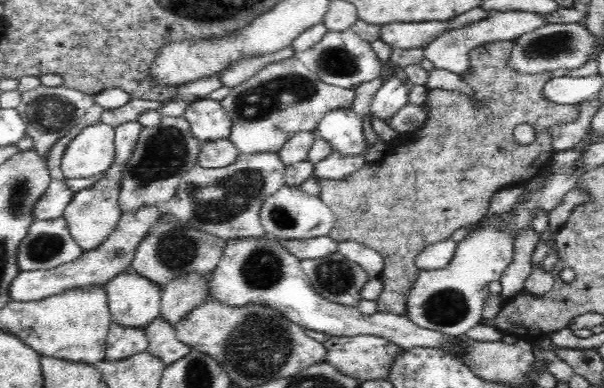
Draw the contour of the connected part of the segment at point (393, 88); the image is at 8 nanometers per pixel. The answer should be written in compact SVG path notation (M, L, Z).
M396 75L387 77L370 103L370 114L385 121L407 105L410 89Z

